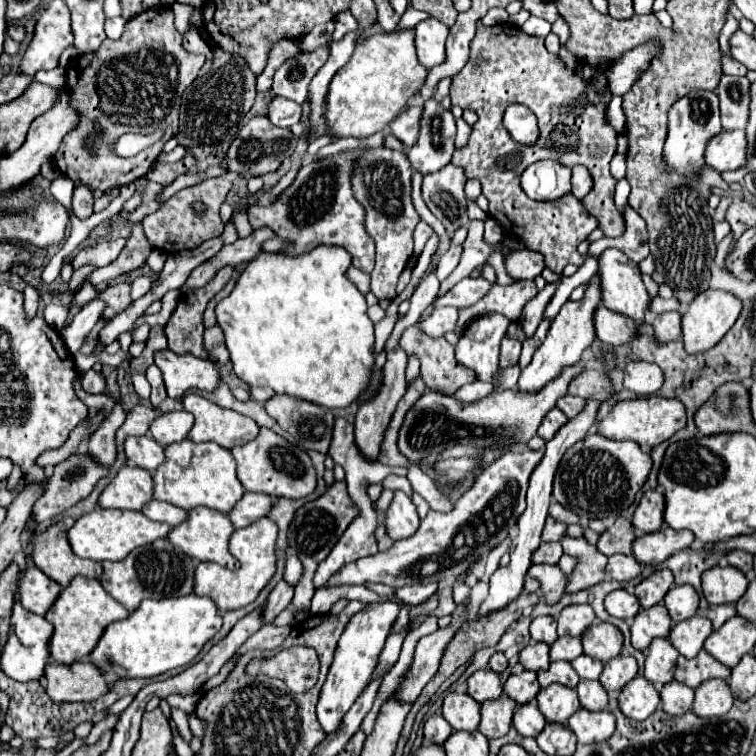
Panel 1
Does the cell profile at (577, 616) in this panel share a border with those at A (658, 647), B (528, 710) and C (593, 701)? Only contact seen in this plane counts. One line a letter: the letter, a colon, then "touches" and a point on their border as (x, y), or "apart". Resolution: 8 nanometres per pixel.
A: apart
B: apart
C: apart

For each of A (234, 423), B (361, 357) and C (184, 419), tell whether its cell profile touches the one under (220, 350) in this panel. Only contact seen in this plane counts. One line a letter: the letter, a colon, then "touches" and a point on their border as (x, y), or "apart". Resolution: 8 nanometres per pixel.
A: apart
B: touches (224, 340)
C: apart

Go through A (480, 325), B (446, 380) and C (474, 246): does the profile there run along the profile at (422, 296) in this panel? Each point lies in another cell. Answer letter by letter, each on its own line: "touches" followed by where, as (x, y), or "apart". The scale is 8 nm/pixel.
A: apart
B: touches (404, 330)
C: touches (438, 289)

